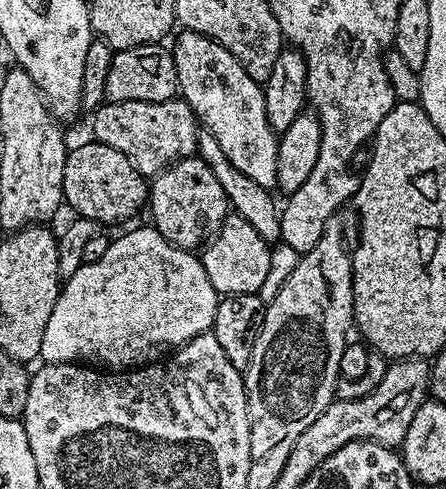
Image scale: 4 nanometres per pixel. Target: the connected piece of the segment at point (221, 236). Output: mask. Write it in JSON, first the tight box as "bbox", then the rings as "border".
{"bbox":[201,214,271,297],"border":[[[234,214],[227,215],[223,225],[201,252],[205,274],[209,274],[209,282],[213,282],[213,290],[220,297],[258,293],[269,271],[270,256],[271,248],[263,241],[261,234],[257,234],[257,230],[253,230],[253,226],[243,216]]]}

